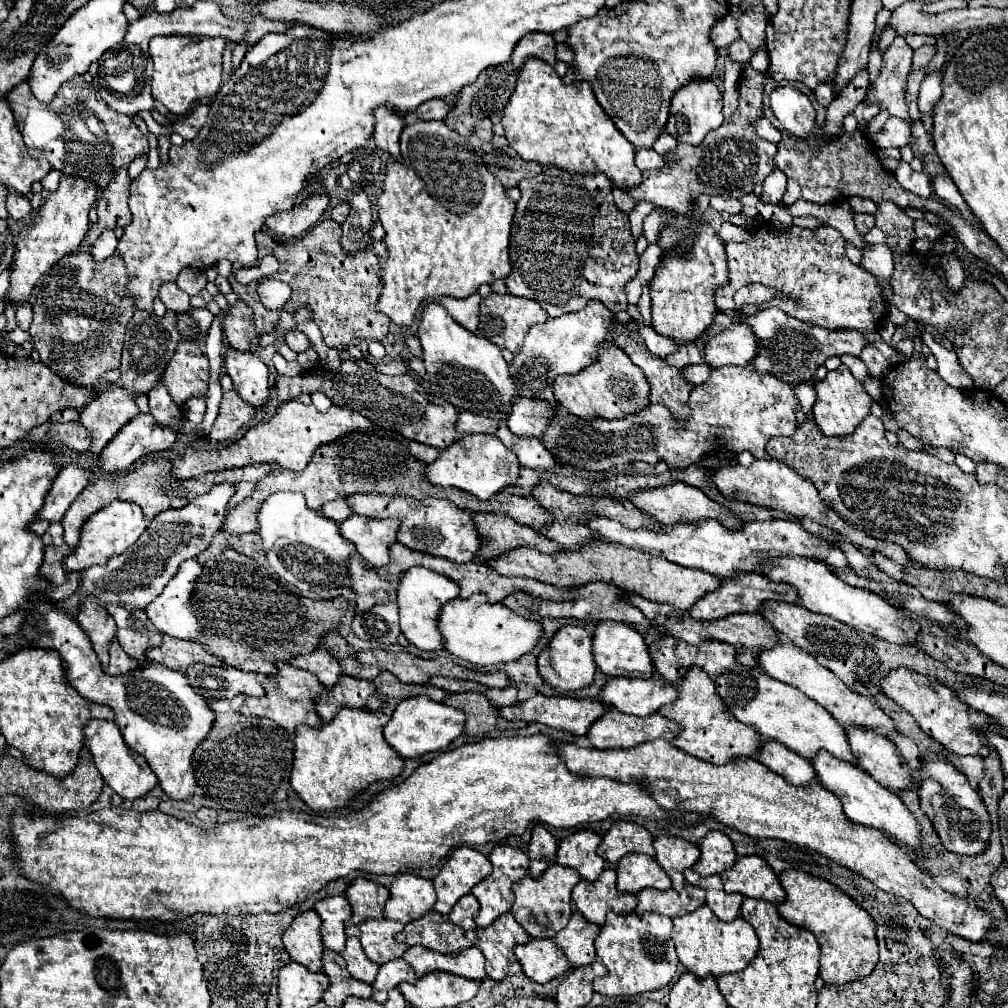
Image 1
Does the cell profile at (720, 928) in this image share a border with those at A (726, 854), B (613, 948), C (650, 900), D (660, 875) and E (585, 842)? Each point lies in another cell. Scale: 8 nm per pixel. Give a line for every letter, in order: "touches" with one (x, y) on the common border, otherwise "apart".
A: apart
B: touches (672, 941)
C: touches (688, 913)
D: apart
E: apart

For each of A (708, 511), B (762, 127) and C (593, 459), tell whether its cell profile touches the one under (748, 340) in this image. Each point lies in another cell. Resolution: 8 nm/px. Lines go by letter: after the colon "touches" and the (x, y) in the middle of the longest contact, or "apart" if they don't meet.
A: apart
B: apart
C: touches (732, 364)

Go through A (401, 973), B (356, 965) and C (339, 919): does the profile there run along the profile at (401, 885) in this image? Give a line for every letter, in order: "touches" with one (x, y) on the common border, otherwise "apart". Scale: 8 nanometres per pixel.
A: apart
B: apart
C: apart

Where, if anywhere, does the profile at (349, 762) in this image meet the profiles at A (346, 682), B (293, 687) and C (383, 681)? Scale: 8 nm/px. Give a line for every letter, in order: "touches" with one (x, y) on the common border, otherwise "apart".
A: touches (341, 709)
B: touches (307, 725)
C: touches (377, 710)

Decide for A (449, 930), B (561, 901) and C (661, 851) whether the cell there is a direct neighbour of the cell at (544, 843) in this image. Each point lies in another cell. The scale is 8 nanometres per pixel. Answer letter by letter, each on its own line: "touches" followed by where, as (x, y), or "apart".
A: apart
B: touches (541, 873)
C: apart

